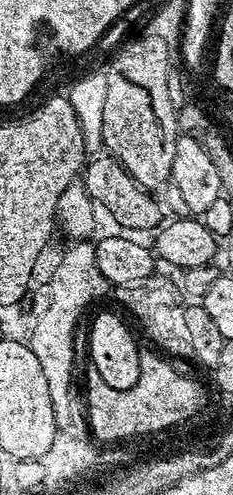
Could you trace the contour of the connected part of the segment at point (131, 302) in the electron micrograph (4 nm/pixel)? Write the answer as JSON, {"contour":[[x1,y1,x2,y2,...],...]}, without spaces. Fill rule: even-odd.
{"contour":[[155,274,148,278,140,278,140,282,124,282,113,285,112,296,115,296,132,315,138,319,140,327,155,349,161,350,167,357,193,357,191,334,184,319,184,293,177,283,174,284,166,276]]}

